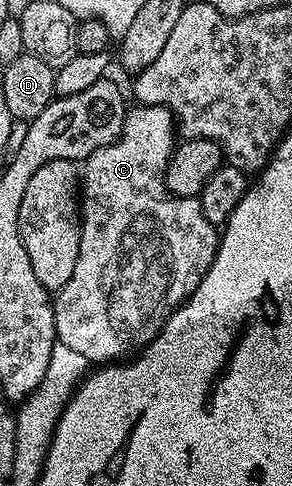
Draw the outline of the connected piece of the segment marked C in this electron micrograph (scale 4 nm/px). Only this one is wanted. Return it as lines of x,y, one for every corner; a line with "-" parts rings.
133,105
125,112
121,136
111,145
99,148
84,160
83,174
79,179
79,210
81,213
81,240
79,241
79,261
75,261
75,273
71,273
71,281
63,285
56,292
53,299
53,316
55,317
55,329
57,330
57,342
75,349
83,357
87,357
90,364
108,365
114,361
124,360
132,356
134,352
150,343
163,329
165,320
169,318
169,312
174,307
181,306
188,299
189,294
199,285
199,281
207,273
211,261
217,252
219,231
203,217
200,198
184,199
173,195
165,188
165,170
169,164
169,158
173,156
175,146
175,120
173,114
166,107
159,105

